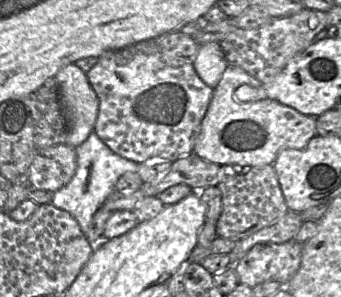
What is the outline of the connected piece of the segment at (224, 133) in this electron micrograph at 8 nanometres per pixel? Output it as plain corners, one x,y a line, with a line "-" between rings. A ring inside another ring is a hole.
228,64
218,85
213,89
210,104
201,123
201,132
193,149
194,154
219,166
239,165
242,167
258,167
269,164
273,165
280,151
304,148
308,141
316,135
315,117
304,115
278,101
267,98
259,101
238,102
234,98
234,91
243,84
259,87
261,82
241,67

